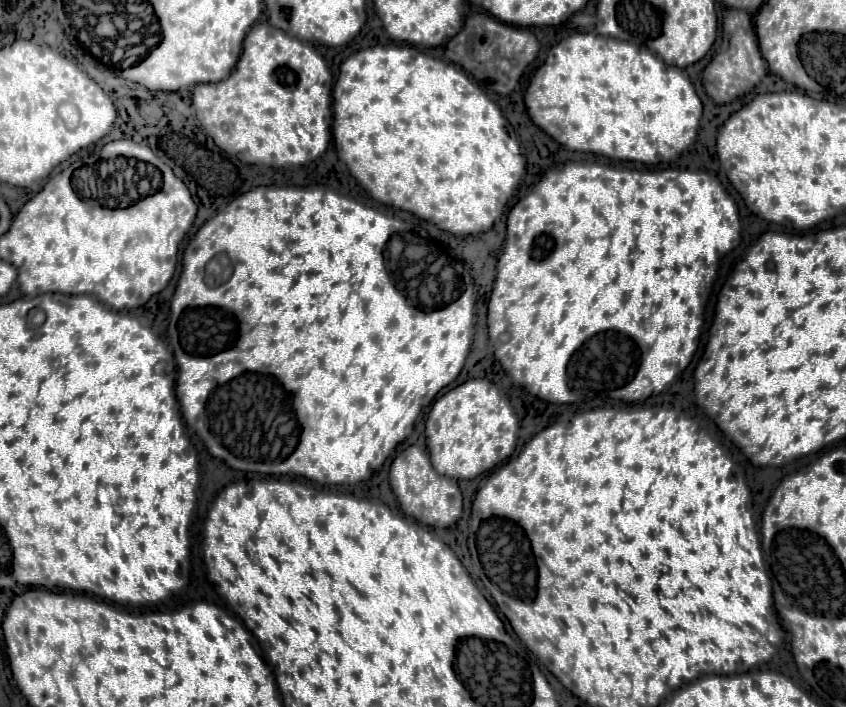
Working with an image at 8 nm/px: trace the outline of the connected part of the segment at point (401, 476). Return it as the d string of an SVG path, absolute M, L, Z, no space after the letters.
M408 446L404 452L400 452L390 464L388 478L404 514L414 516L418 522L432 528L450 528L462 516L462 494L458 482L434 472L426 448Z

